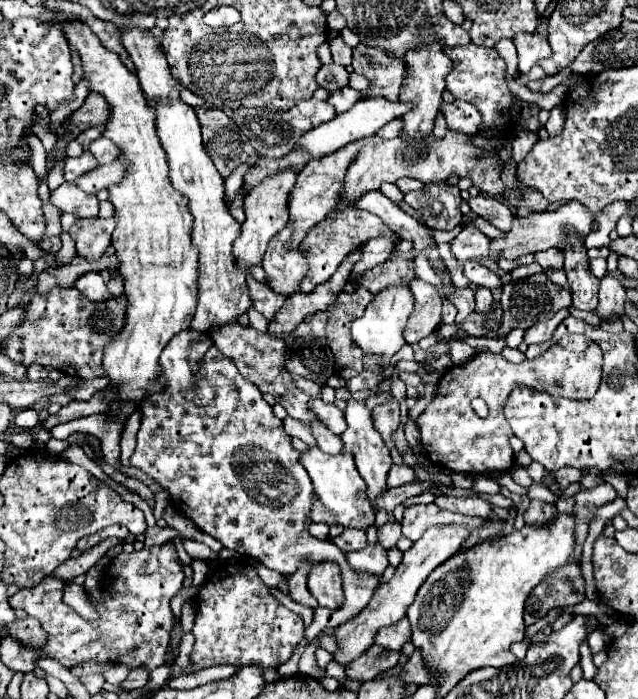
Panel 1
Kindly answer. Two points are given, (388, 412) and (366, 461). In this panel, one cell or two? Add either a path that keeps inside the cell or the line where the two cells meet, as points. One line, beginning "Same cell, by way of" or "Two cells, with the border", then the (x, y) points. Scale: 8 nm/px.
Two cells, with the border (371, 411), (374, 426), (377, 428), (377, 431), (379, 431), (379, 433), (382, 435), (385, 445), (388, 447), (388, 450), (390, 450)

